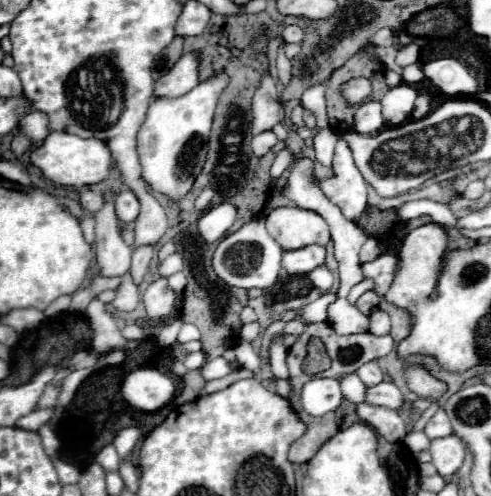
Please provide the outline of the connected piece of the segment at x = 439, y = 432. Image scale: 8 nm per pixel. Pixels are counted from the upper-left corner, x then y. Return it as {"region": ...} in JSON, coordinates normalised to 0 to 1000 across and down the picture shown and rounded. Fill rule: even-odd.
{"region":[[[894,821],[890,833],[878,841],[878,849],[870,853],[866,877],[870,877],[874,885],[890,885],[890,881],[910,881],[910,877],[919,877],[919,873],[923,873],[923,869],[919,869],[919,849],[910,845],[910,833]]]}

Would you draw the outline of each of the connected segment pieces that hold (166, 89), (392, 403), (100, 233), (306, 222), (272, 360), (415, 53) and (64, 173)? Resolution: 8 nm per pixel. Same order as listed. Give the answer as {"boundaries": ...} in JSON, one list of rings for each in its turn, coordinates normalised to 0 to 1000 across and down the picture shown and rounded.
{"boundaries":[[[[409,103],[373,107],[369,119],[316,167],[320,196],[369,196],[405,167]]],[[[780,768],[780,772],[764,776],[764,780],[747,780],[743,813],[752,813],[752,817],[776,817],[776,821],[788,821],[788,825],[817,829],[825,808],[821,808],[817,788],[800,772]]],[[[230,397],[214,405],[210,421],[189,433],[198,442],[193,454],[193,506],[198,506],[198,538],[210,558],[246,558],[267,538],[271,502],[246,482],[246,462],[238,450]]],[[[568,417],[544,433],[544,466],[576,506],[625,494],[666,494],[674,486],[662,442],[609,417]]],[[[564,675],[552,683],[552,696],[548,696],[548,740],[556,748],[560,760],[572,760],[572,764],[585,764],[589,752],[585,752],[585,708],[589,700],[576,696],[576,683],[580,675]]],[[[837,87],[837,91],[821,95],[821,99],[813,99],[809,119],[804,119],[804,127],[809,127],[813,135],[829,135],[829,131],[849,127],[849,123],[853,123],[853,95],[849,95],[845,87]]],[[[104,264],[100,276],[88,284],[88,292],[63,308],[63,325],[88,345],[96,361],[112,365],[116,373],[136,373],[157,381],[173,373],[206,369],[210,361],[222,357],[230,333],[218,288],[210,288],[206,280],[169,280],[132,264]]]]}

